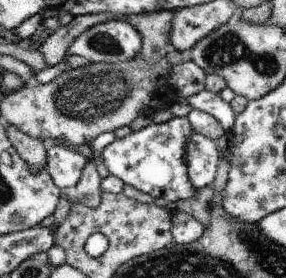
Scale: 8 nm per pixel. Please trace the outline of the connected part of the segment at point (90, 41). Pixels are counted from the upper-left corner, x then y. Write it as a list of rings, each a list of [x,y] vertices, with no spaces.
[[[111,20],[99,23],[82,32],[70,46],[68,54],[74,54],[85,58],[90,63],[118,63],[134,59],[141,53],[140,34],[125,21]]]

